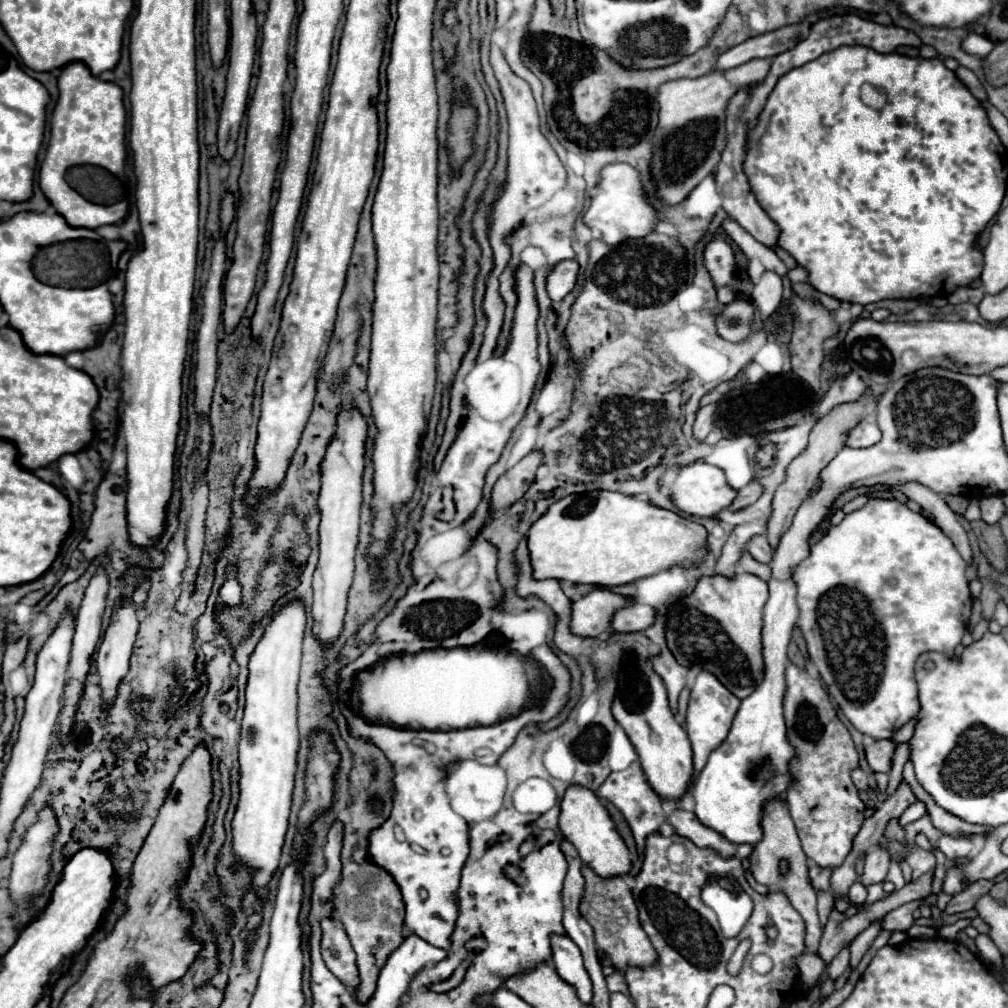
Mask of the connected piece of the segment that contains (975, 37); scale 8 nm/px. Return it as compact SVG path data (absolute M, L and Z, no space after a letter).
M968 34L966 38L964 38L964 50L968 52L968 54L978 54L980 58L984 58L990 50L994 48L994 44L986 38L986 36L980 36L980 34Z

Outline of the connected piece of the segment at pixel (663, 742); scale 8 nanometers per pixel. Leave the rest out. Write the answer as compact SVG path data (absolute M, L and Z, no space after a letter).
M626 652L622 656L616 680L618 688L612 702L612 716L634 744L648 782L662 798L682 798L686 794L688 780L692 778L692 748L684 728L674 720L674 714L668 708L664 682L654 672L652 662L648 658L638 658L634 652Z

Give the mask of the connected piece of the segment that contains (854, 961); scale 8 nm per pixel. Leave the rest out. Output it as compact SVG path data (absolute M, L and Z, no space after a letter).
M876 920L876 922L872 922L864 932L860 932L854 940L852 940L852 944L850 944L850 966L852 968L856 968L858 966L858 962L860 962L860 958L866 954L866 950L870 948L870 944L874 942L874 938L880 934L880 930L882 930L882 924Z

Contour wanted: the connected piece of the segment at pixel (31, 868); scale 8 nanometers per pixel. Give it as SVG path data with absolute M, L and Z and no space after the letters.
M50 808L42 810L38 814L38 822L30 826L24 844L18 848L18 852L14 854L14 866L12 866L12 876L10 876L10 896L16 904L24 906L30 894L38 894L46 880L48 880L48 872L50 872L50 852L52 852L52 838L58 832L58 822L56 816Z

